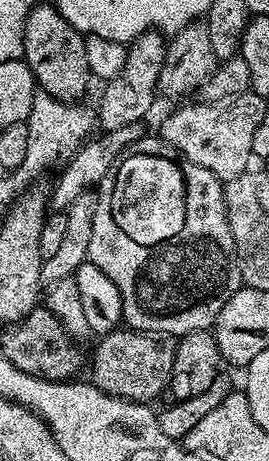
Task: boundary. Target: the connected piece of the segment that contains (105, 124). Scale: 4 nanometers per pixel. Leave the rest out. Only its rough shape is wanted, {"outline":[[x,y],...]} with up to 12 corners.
{"outline":[[148,29],[106,80],[103,131],[139,123],[157,100],[168,40]]}

